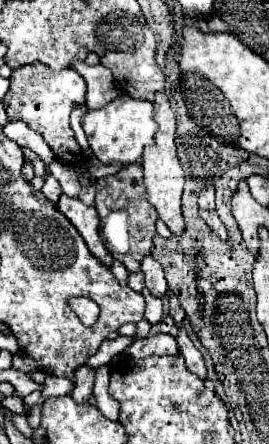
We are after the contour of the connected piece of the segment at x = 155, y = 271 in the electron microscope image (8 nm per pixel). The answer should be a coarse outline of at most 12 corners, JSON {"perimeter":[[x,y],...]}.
{"perimeter":[[148,255],[142,263],[146,289],[164,297],[168,287],[158,261]]}

